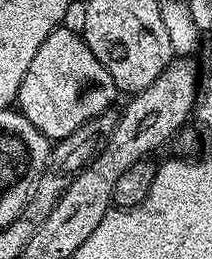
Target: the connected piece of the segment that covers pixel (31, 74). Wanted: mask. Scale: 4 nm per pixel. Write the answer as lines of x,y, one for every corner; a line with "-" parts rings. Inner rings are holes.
67,27
54,28
49,38
41,42
33,62
29,62
29,70
25,70
17,97
18,111
52,142
64,140
73,130
85,126
85,122
102,116
117,97
115,83
105,66
97,62
82,35

